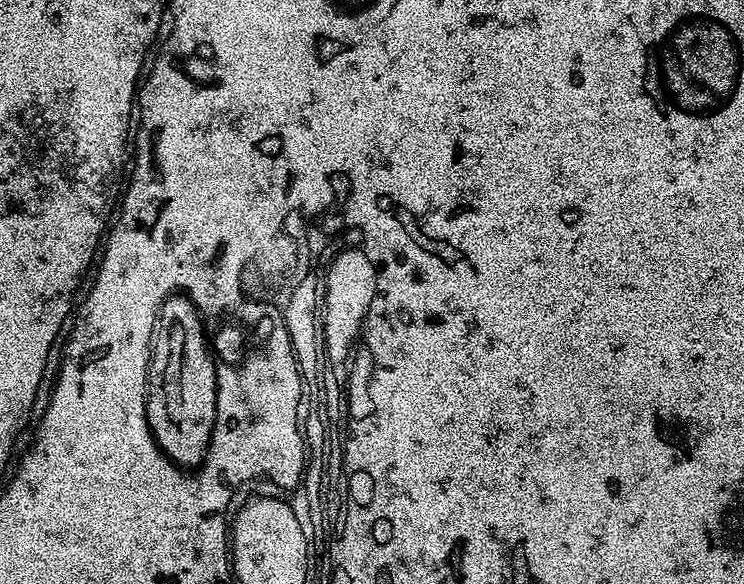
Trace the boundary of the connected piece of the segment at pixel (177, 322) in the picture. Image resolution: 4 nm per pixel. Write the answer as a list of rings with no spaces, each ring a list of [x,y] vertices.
[[[173,294],[164,301],[160,308],[160,313],[156,315],[156,335],[152,337],[152,357],[148,359],[148,387],[146,389],[146,399],[144,401],[144,413],[148,416],[148,425],[152,431],[153,438],[156,439],[156,445],[161,452],[168,455],[174,463],[179,464],[185,470],[195,469],[204,463],[204,456],[208,453],[208,443],[214,430],[216,421],[216,369],[217,361],[214,359],[213,349],[210,347],[210,336],[204,333],[204,320],[199,307],[193,301],[189,300],[183,294]]]

